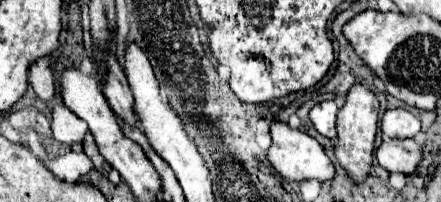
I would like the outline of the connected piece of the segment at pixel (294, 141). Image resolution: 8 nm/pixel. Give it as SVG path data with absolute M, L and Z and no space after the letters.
M272 122L270 126L272 146L268 150L268 160L274 170L286 180L330 180L334 178L334 166L330 158L324 154L322 146L302 130L294 130L284 122Z

